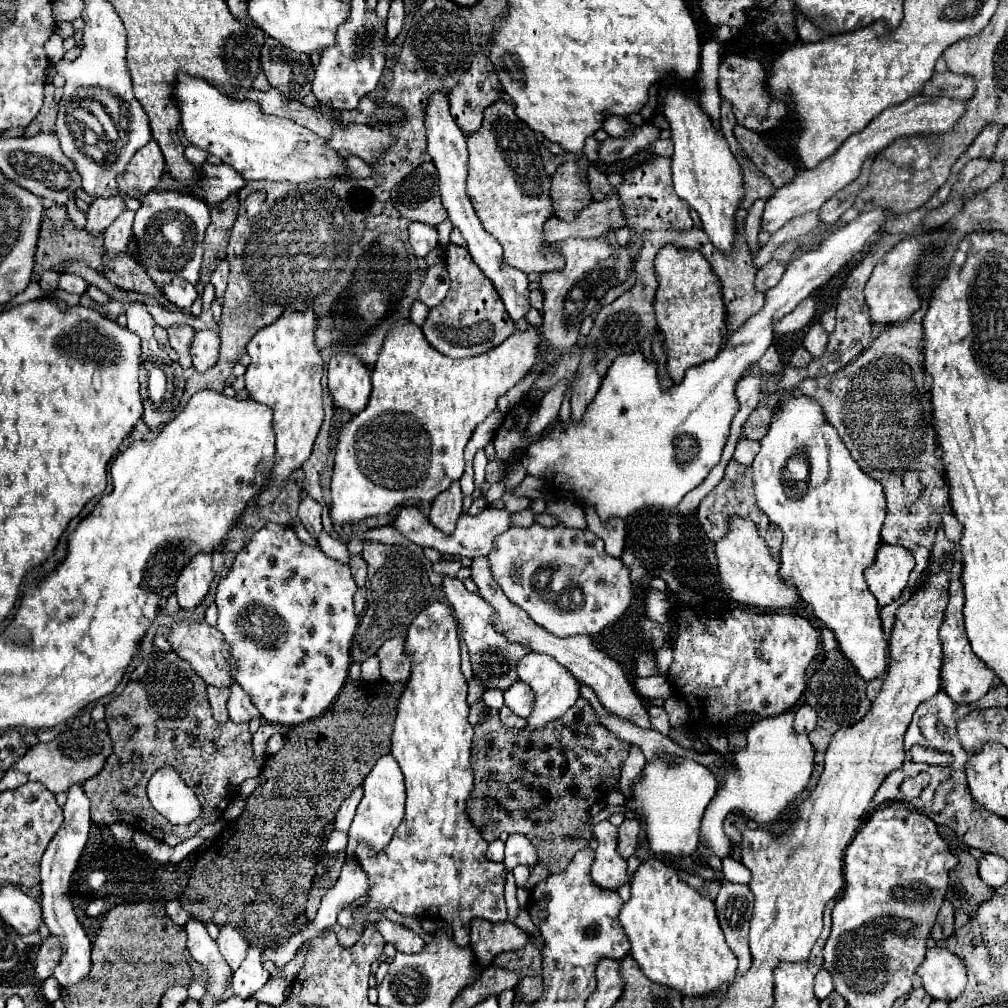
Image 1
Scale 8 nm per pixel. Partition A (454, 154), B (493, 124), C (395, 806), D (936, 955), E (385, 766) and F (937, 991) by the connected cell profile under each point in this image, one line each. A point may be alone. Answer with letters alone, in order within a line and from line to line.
A
B
C E
D F

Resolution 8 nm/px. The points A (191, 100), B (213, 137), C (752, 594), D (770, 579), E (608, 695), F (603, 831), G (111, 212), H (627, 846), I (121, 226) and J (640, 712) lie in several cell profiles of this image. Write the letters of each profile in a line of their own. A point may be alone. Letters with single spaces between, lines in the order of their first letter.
A B
C D
E J
F
G
H
I

